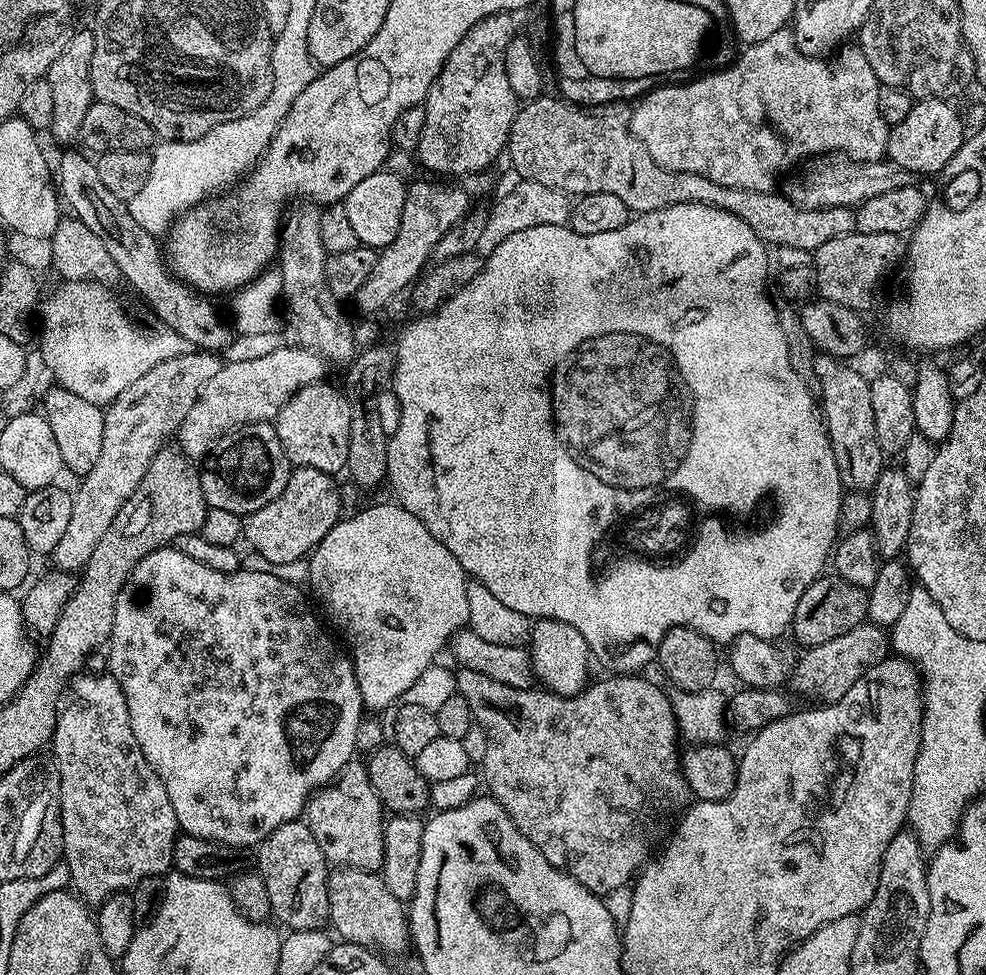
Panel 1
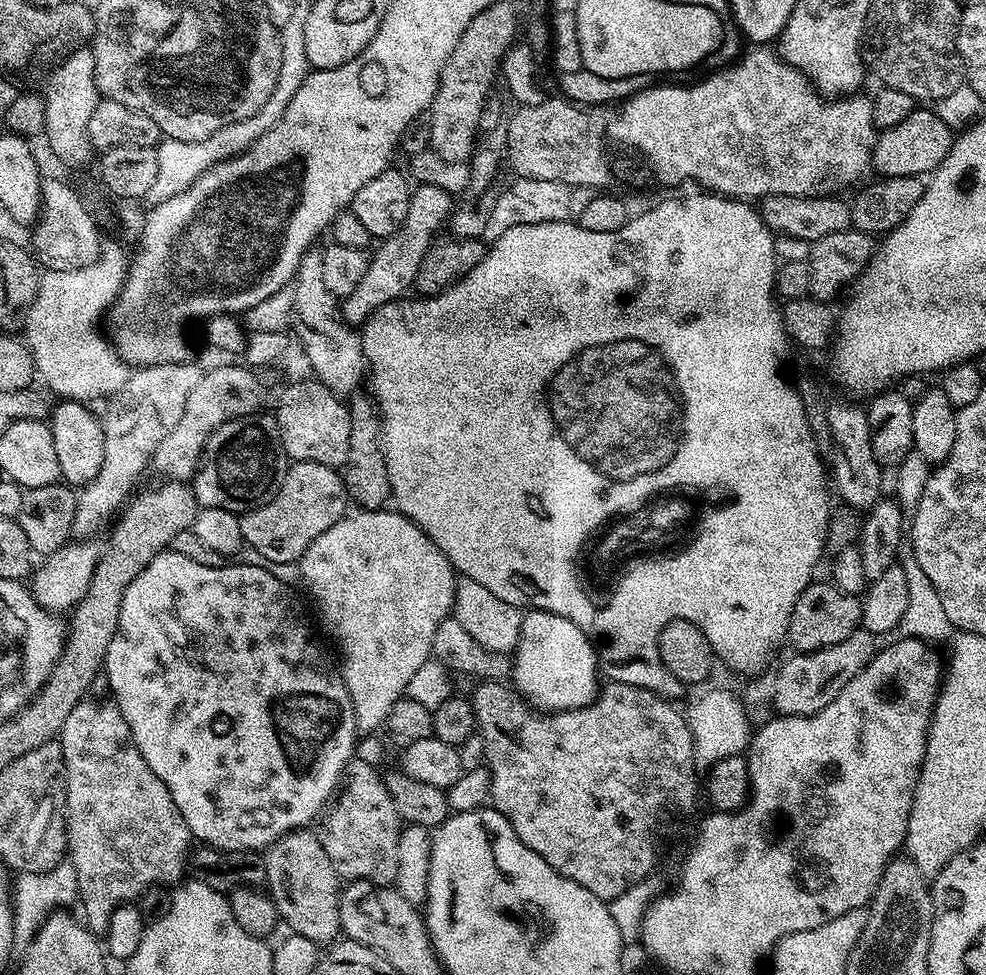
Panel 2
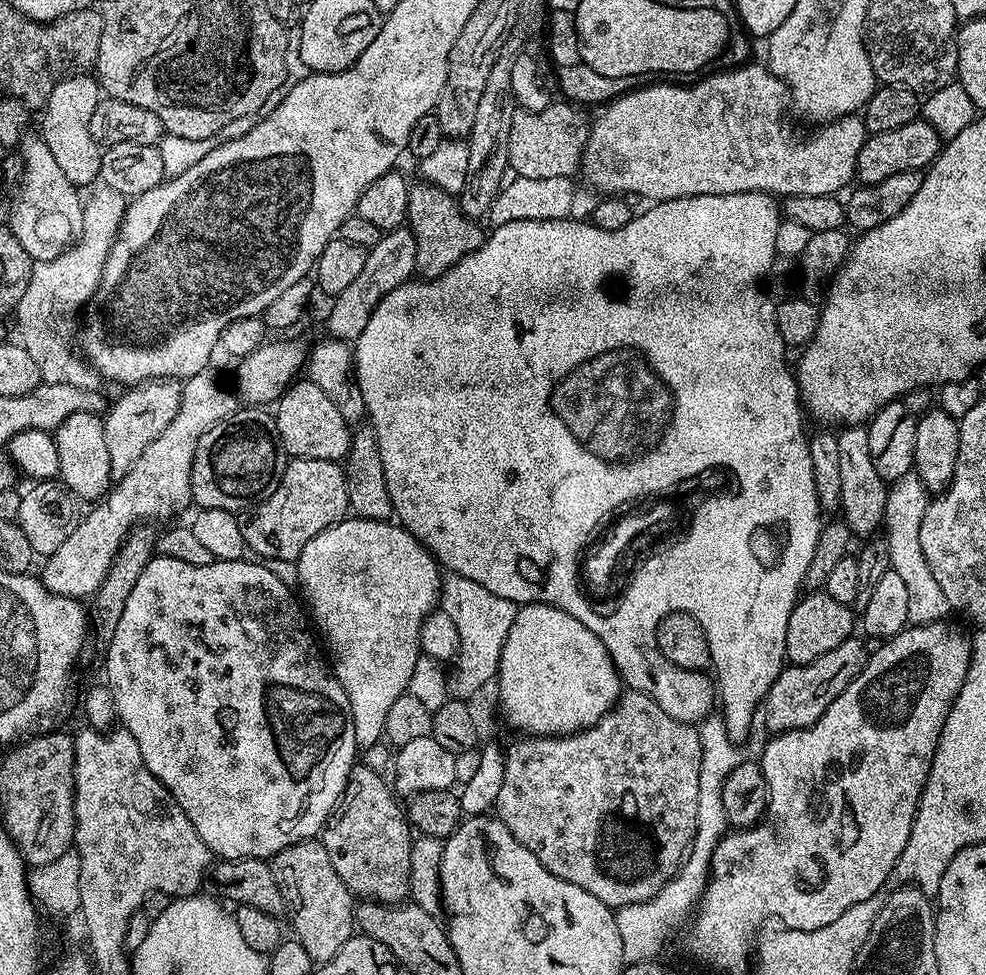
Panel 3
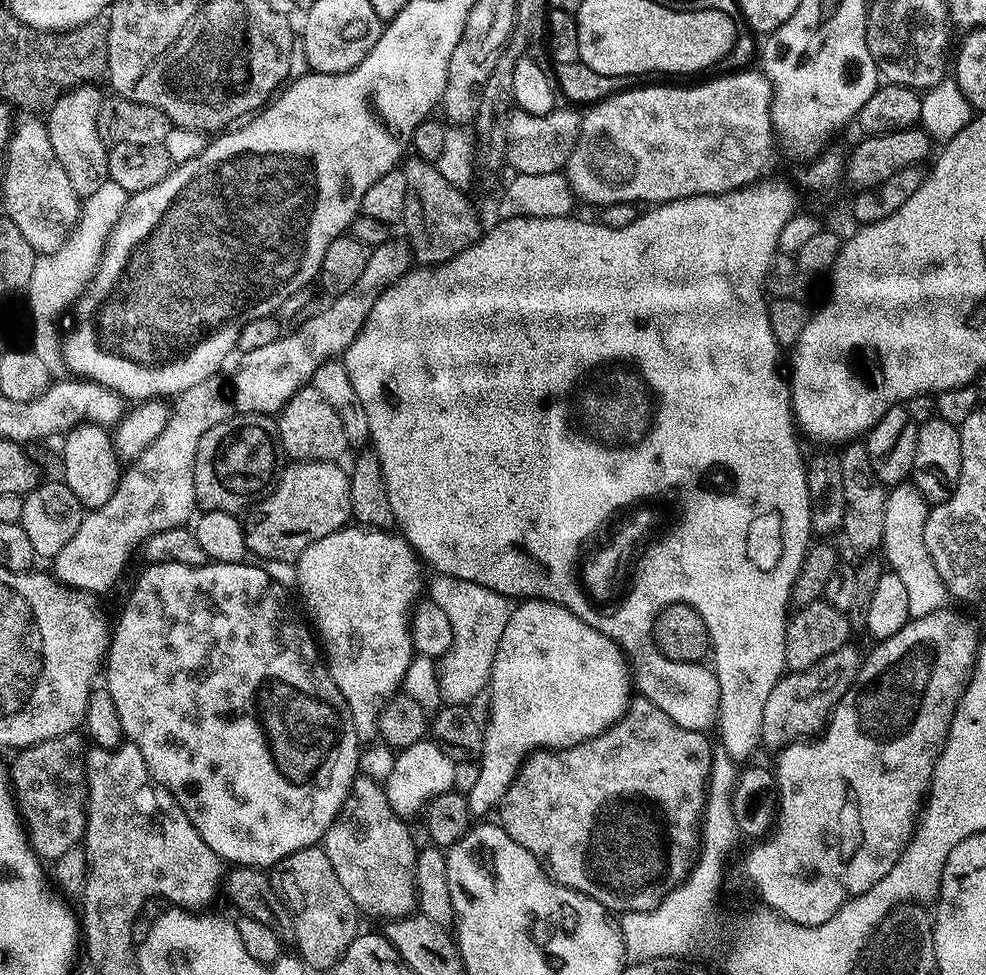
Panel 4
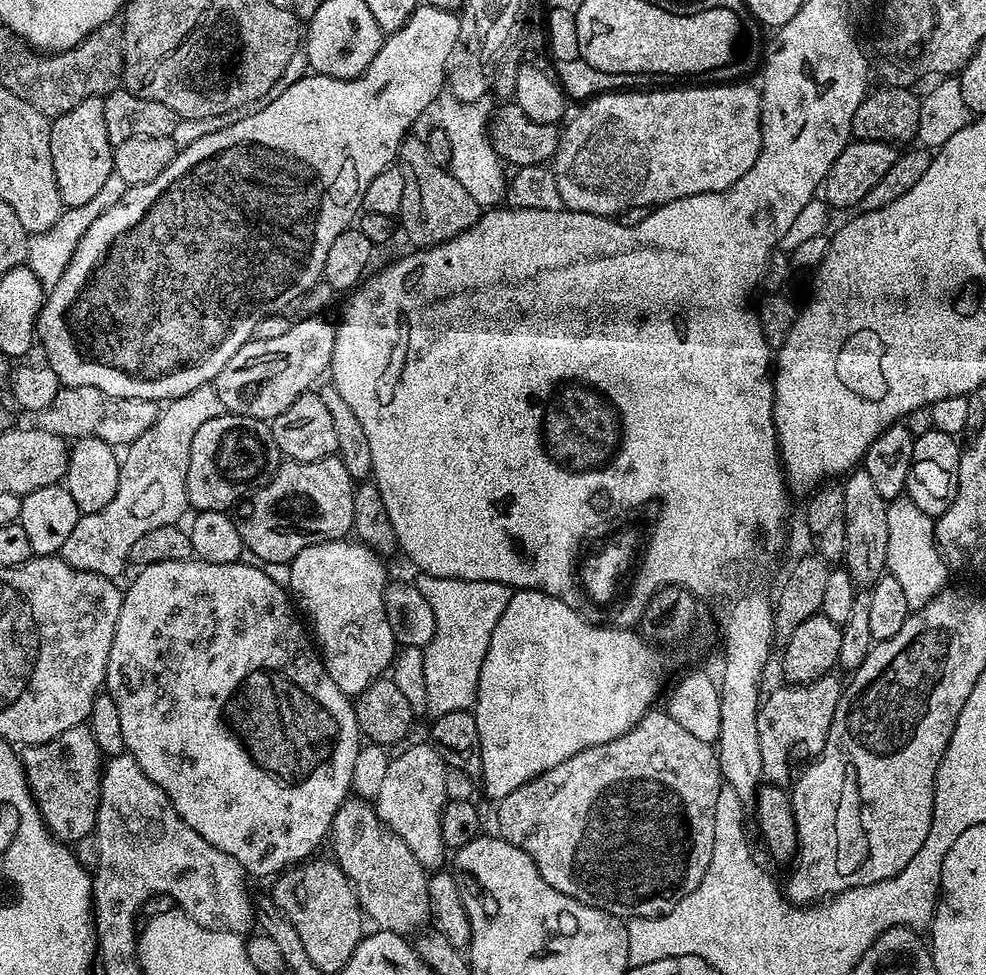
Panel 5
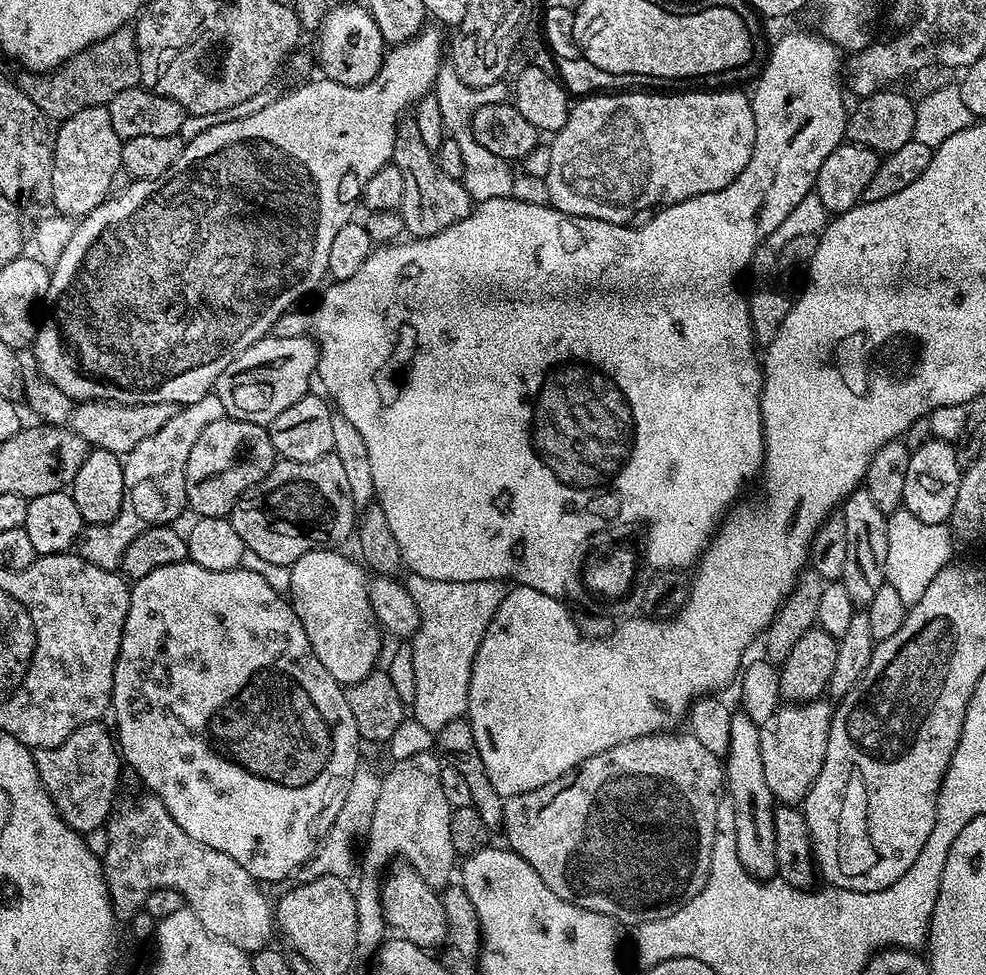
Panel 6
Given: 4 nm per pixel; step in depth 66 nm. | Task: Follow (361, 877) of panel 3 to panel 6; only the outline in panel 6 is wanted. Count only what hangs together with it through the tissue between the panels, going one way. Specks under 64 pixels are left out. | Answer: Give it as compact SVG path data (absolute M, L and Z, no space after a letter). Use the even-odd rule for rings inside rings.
M403 862L393 863L386 875L380 884L380 905L384 908L387 927L421 950L436 950L440 943L443 945L448 939L448 922L441 893Z

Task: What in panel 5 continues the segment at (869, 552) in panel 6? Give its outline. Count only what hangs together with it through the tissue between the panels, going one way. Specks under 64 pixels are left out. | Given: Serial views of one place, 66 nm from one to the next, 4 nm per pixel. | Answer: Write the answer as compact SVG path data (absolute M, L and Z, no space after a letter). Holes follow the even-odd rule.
M863 470L847 473L843 481L844 517L846 518L846 546L842 557L843 567L858 586L871 586L885 575L886 562L886 510L889 501L878 494L870 474Z

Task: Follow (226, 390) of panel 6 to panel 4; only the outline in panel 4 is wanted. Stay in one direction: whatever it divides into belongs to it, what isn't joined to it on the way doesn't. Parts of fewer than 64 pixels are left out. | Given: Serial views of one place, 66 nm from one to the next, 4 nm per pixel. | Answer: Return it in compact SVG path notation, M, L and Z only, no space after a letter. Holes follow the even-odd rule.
M389 238L385 244L369 251L368 265L366 270L362 270L362 278L358 278L358 282L354 282L350 290L329 299L328 308L321 312L313 311L303 321L305 324L301 328L283 334L276 342L270 343L270 346L243 353L239 357L240 365L232 376L232 392L230 388L230 400L235 411L240 414L253 412L263 416L279 413L288 399L311 381L318 366L348 351L352 339L360 333L361 326L366 322L368 311L376 297L393 280L407 274L413 260L414 257L403 239Z

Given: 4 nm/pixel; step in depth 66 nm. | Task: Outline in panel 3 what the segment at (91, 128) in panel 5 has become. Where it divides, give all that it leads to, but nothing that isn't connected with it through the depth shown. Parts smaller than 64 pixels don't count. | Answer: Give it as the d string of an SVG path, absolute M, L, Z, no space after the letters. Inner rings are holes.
M77 74L59 80L42 109L42 135L46 146L50 146L50 154L54 154L58 166L62 166L62 174L66 174L66 178L70 178L70 182L77 186L92 186L100 180L102 148L91 133L90 120L94 118L94 110L98 110L101 98L99 79L92 74Z

